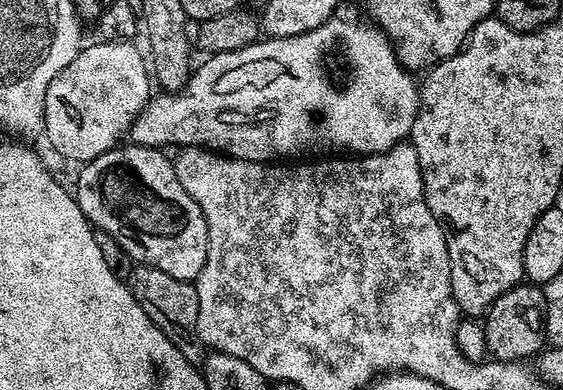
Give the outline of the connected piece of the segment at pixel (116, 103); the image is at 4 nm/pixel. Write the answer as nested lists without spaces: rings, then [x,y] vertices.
[[[123,40],[95,43],[89,48],[81,47],[74,62],[46,90],[43,135],[48,136],[53,150],[68,160],[87,162],[117,147],[131,133],[132,123],[154,92],[145,53],[141,49],[140,53],[135,43]]]

